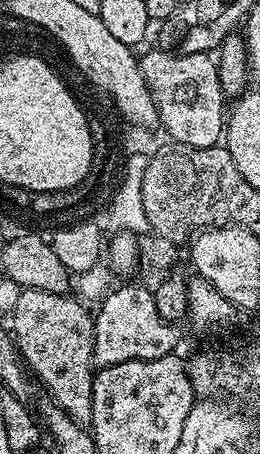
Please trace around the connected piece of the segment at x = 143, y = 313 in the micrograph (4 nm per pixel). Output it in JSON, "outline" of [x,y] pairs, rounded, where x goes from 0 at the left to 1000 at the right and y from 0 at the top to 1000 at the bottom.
{"outline":[[[465,630],[454,639],[423,637],[373,676],[358,703],[362,808],[438,806],[488,793],[612,793],[685,769],[685,720],[612,696],[577,632]]]}

